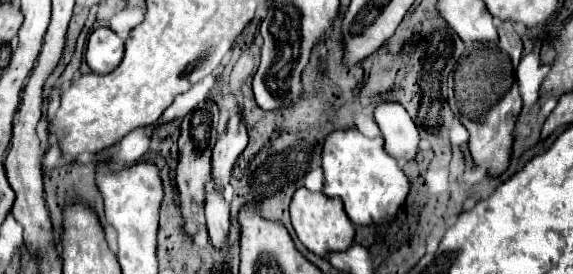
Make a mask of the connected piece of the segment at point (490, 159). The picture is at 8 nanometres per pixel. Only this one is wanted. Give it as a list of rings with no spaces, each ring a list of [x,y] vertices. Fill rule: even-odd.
[[[514,82],[510,92],[504,94],[496,102],[496,106],[486,114],[484,120],[480,120],[480,122],[466,120],[464,122],[464,126],[470,132],[470,154],[472,154],[474,162],[478,166],[484,164],[492,176],[498,176],[508,168],[510,148],[512,148],[512,132],[514,132],[514,124],[516,124],[516,118],[520,114],[520,108],[522,108],[522,98],[520,98],[520,92],[518,92],[518,84]]]

